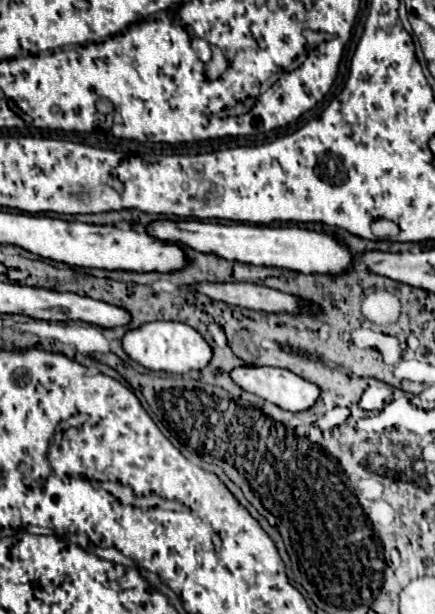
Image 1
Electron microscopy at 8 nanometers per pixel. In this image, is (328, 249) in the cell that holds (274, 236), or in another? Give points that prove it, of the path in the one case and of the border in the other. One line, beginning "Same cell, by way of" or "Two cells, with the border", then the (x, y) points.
Same cell, by way of (283, 237)

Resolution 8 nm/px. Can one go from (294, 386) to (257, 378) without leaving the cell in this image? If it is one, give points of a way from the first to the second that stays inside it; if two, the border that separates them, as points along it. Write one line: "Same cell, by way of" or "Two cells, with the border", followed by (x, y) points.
Same cell, by way of (275, 381)

